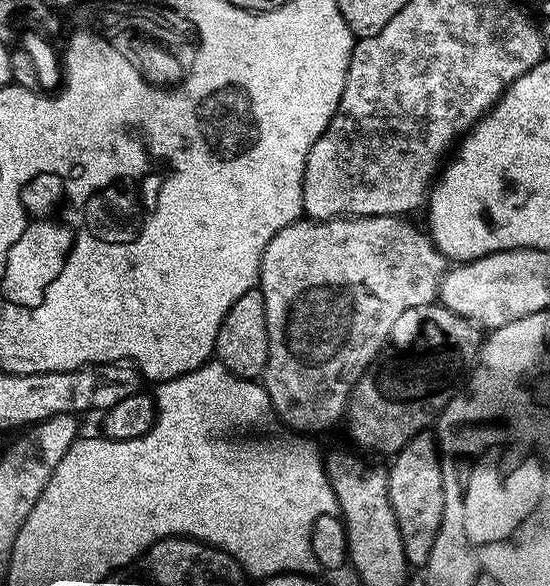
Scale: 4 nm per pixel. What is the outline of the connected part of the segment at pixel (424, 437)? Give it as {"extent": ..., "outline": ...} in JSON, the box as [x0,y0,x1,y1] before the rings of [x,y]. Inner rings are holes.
{"extent":[387,430,445,565],"outline":[[[429,430],[415,434],[411,442],[407,442],[395,453],[391,463],[393,465],[388,465],[387,468],[389,501],[391,510],[395,510],[395,518],[399,522],[405,559],[410,565],[428,565],[431,550],[435,546],[435,538],[441,529],[445,509],[443,470],[436,435]]]}

